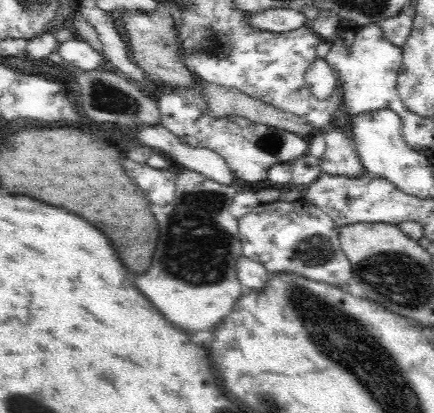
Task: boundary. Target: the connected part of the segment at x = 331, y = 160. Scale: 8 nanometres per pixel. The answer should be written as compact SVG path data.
M330 126L325 133L326 142L322 156L319 158L321 175L338 174L354 178L363 169L353 143L346 130Z

